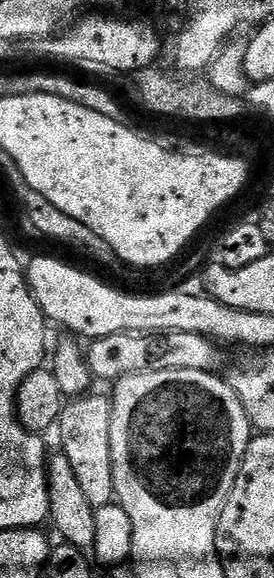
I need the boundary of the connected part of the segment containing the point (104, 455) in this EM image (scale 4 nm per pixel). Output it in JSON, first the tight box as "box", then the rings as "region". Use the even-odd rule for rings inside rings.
{"box":[58,392,116,508],"region":[[[95,392],[73,397],[65,401],[64,410],[60,414],[58,431],[62,452],[66,460],[74,467],[74,476],[78,476],[78,484],[82,484],[82,492],[86,500],[90,500],[93,508],[113,505],[116,497],[114,488],[114,464],[110,456],[110,420],[112,419],[111,397]]]}

